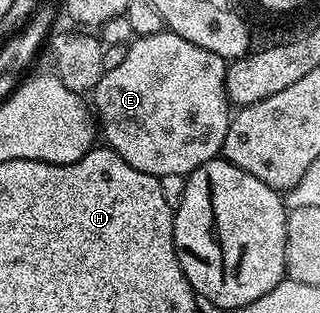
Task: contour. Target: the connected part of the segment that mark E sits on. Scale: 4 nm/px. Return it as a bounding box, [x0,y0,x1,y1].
[92,30,232,178]

